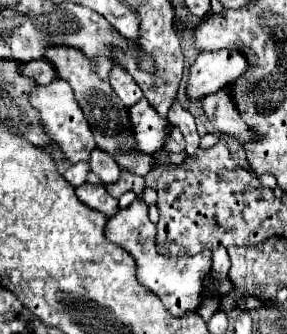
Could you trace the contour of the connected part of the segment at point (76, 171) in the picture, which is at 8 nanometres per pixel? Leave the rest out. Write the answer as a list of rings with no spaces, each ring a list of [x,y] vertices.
[[[75,163],[75,165],[71,165],[71,167],[63,173],[63,179],[65,179],[69,185],[79,187],[79,185],[83,185],[87,173],[89,173],[89,163]]]

